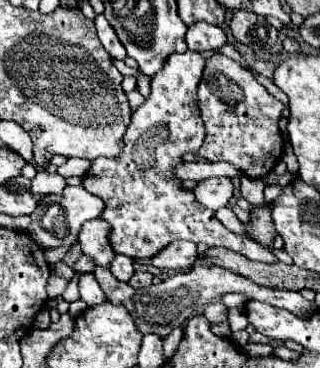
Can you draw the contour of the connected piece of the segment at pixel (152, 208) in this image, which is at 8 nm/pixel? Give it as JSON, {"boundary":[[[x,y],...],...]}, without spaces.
{"boundary":[[[185,51],[183,55],[171,55],[163,69],[153,75],[151,81],[151,97],[133,113],[131,123],[127,127],[125,139],[123,139],[123,153],[117,159],[105,159],[99,157],[93,161],[89,173],[83,179],[83,187],[91,191],[93,195],[101,197],[105,201],[105,211],[103,219],[111,223],[111,245],[115,253],[123,253],[131,259],[149,259],[161,249],[165,249],[173,241],[193,241],[193,243],[205,243],[209,247],[225,247],[229,251],[241,253],[251,261],[261,261],[261,263],[277,263],[277,257],[269,251],[259,247],[253,241],[247,241],[247,237],[241,237],[233,231],[229,231],[211,209],[203,209],[195,201],[195,195],[191,191],[181,189],[181,181],[173,177],[171,169],[181,161],[183,153],[197,153],[203,137],[205,137],[205,127],[197,109],[197,85],[203,75],[203,65],[205,59],[197,51]]]}

